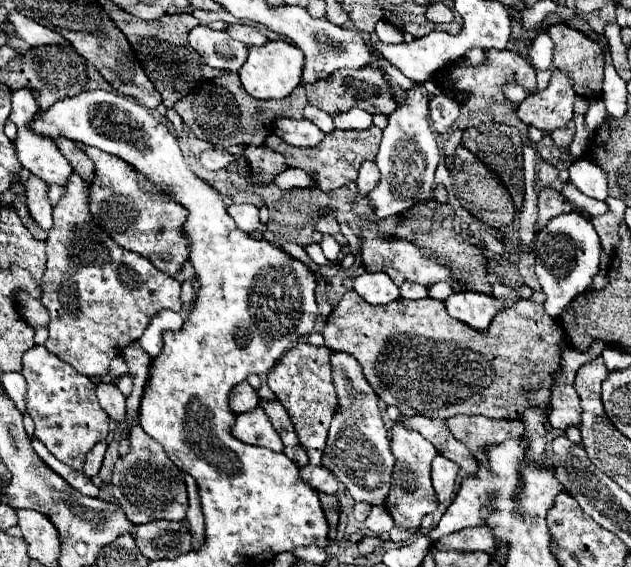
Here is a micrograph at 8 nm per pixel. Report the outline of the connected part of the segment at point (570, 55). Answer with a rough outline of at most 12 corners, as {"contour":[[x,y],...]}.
{"contour":[[550,26],[554,66],[574,92],[600,98],[604,52],[582,32]]}

